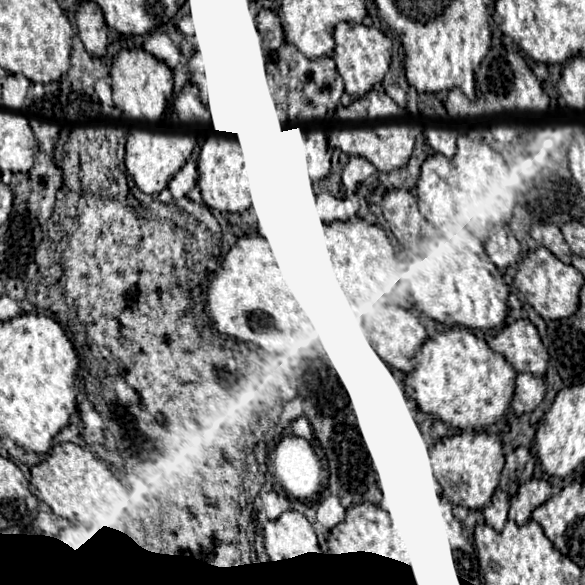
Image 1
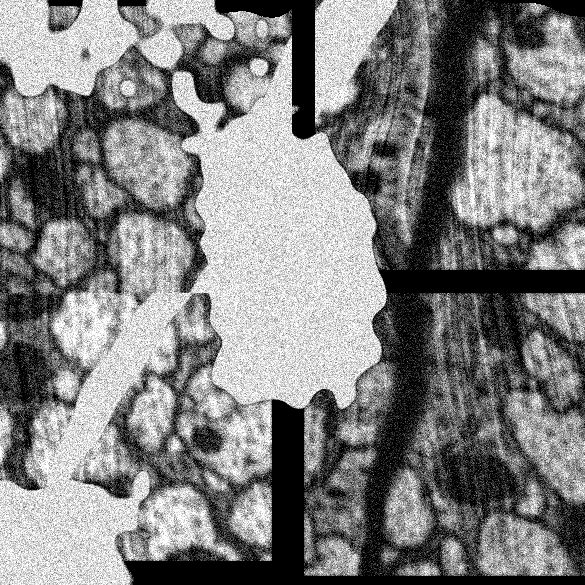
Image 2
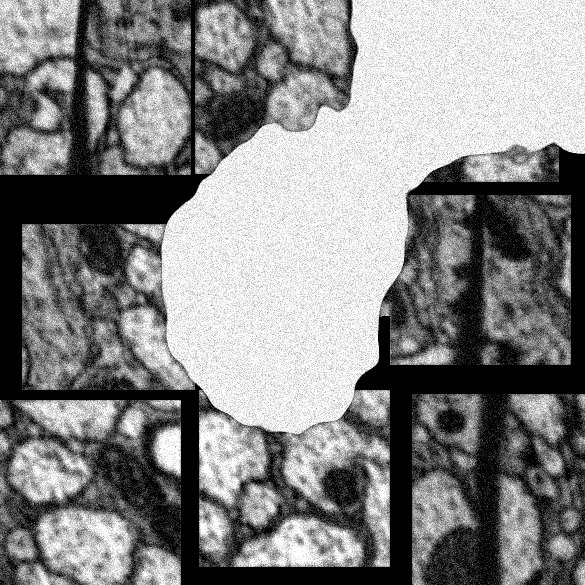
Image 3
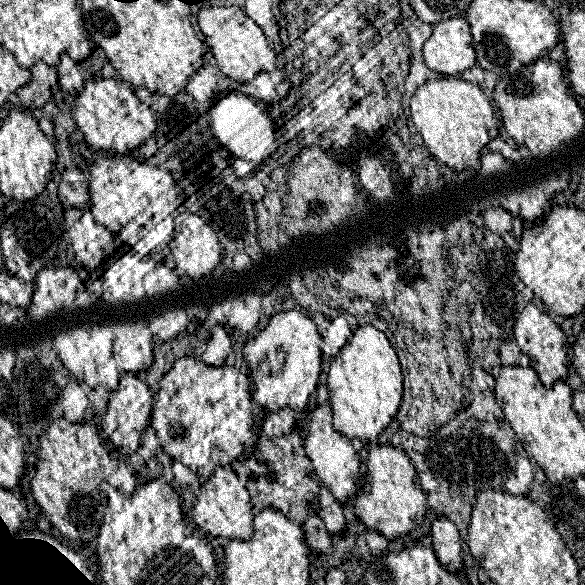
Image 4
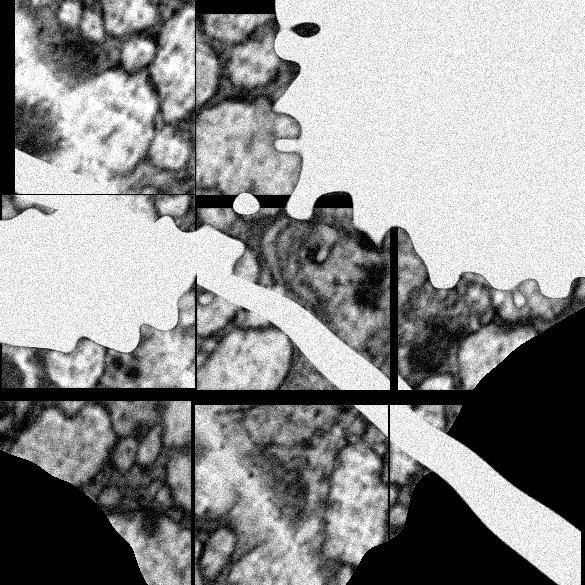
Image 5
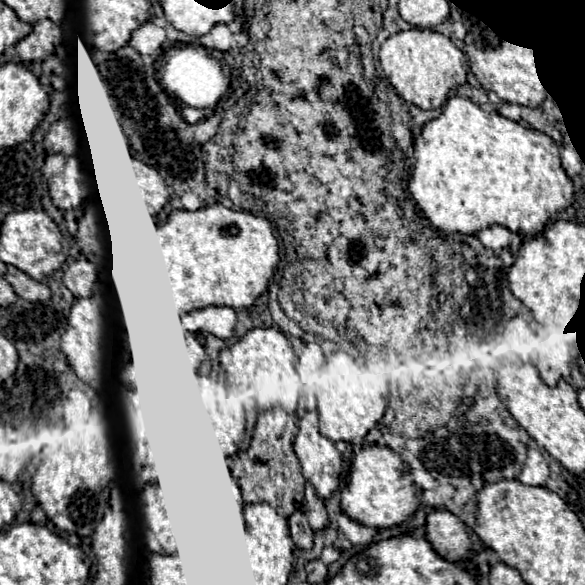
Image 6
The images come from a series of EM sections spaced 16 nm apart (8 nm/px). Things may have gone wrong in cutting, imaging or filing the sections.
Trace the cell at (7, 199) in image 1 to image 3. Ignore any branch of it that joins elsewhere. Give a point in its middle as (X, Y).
(150, 274)

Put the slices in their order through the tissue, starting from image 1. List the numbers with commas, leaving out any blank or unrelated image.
1, 6, 2, 3, 4, 5

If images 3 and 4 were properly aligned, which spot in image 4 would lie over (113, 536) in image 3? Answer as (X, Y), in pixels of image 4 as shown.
(161, 196)

